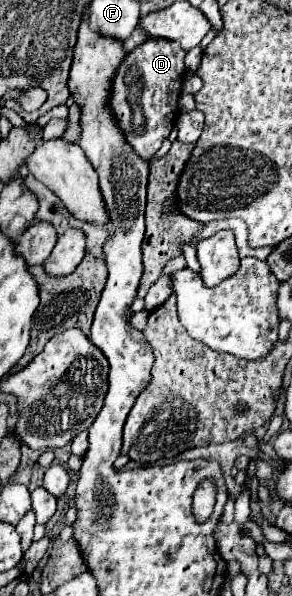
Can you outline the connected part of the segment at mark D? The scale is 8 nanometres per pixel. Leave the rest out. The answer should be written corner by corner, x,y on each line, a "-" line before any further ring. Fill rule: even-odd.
151,38
127,54
111,80
107,106
113,112
127,144
133,146
135,154
143,160
149,160
161,148
161,142
173,128
173,120
177,116
177,98
185,78
183,60
185,52
179,42

